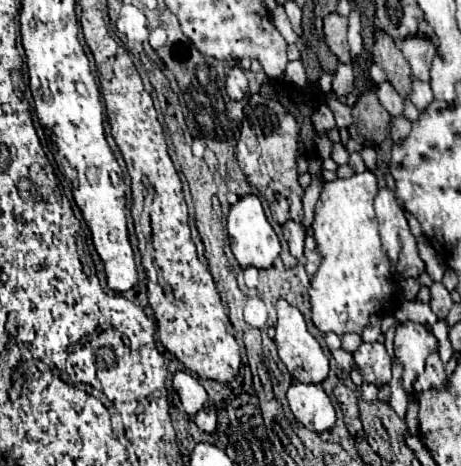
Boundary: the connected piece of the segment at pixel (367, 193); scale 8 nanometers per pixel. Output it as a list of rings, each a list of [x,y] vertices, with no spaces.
[[[369,170],[353,174],[345,180],[339,178],[335,182],[327,182],[321,190],[315,206],[313,230],[323,262],[309,288],[313,322],[321,332],[335,332],[337,336],[347,332],[359,334],[371,314],[391,308],[397,286],[389,260],[381,252],[377,218],[373,210],[377,190],[377,178]]]

